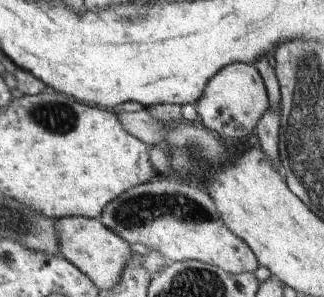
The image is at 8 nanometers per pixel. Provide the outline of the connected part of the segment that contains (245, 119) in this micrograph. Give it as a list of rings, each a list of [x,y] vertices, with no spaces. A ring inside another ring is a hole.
[[[242,63],[230,64],[218,70],[210,78],[202,97],[194,105],[198,111],[198,120],[204,127],[228,138],[250,135],[270,107],[267,89],[260,72],[255,65]]]

